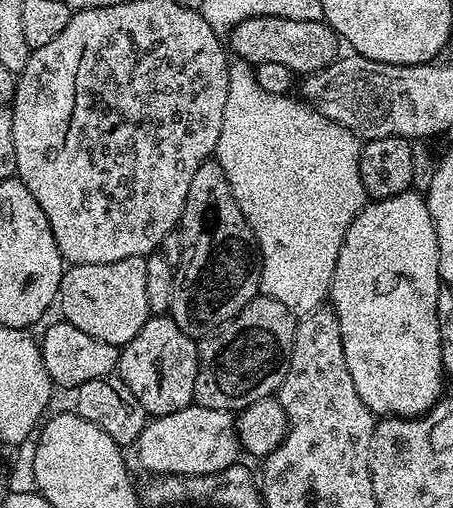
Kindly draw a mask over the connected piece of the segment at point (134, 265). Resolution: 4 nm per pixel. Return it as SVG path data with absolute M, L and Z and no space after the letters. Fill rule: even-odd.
M129 257L116 263L70 265L62 274L56 298L57 304L62 304L61 316L92 339L119 347L127 345L152 315L144 283L145 261L146 257Z

